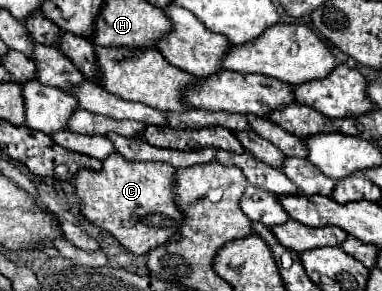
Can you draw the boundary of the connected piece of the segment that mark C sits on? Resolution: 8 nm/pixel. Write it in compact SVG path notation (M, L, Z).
M112 152L100 172L80 170L72 184L82 200L82 214L96 226L108 230L132 254L148 254L150 250L166 244L174 236L184 214L176 200L176 168L166 162L130 162L122 154Z

